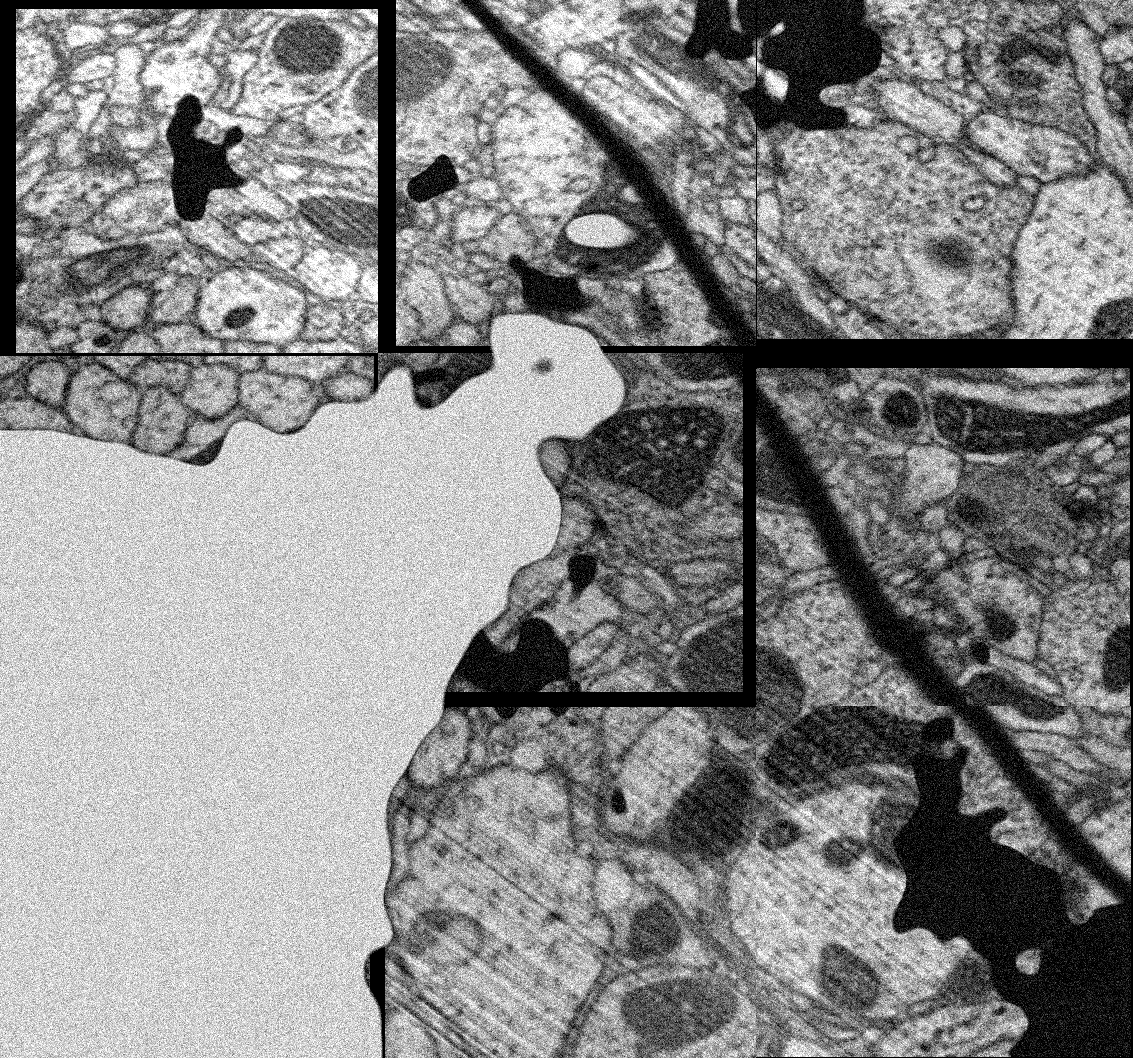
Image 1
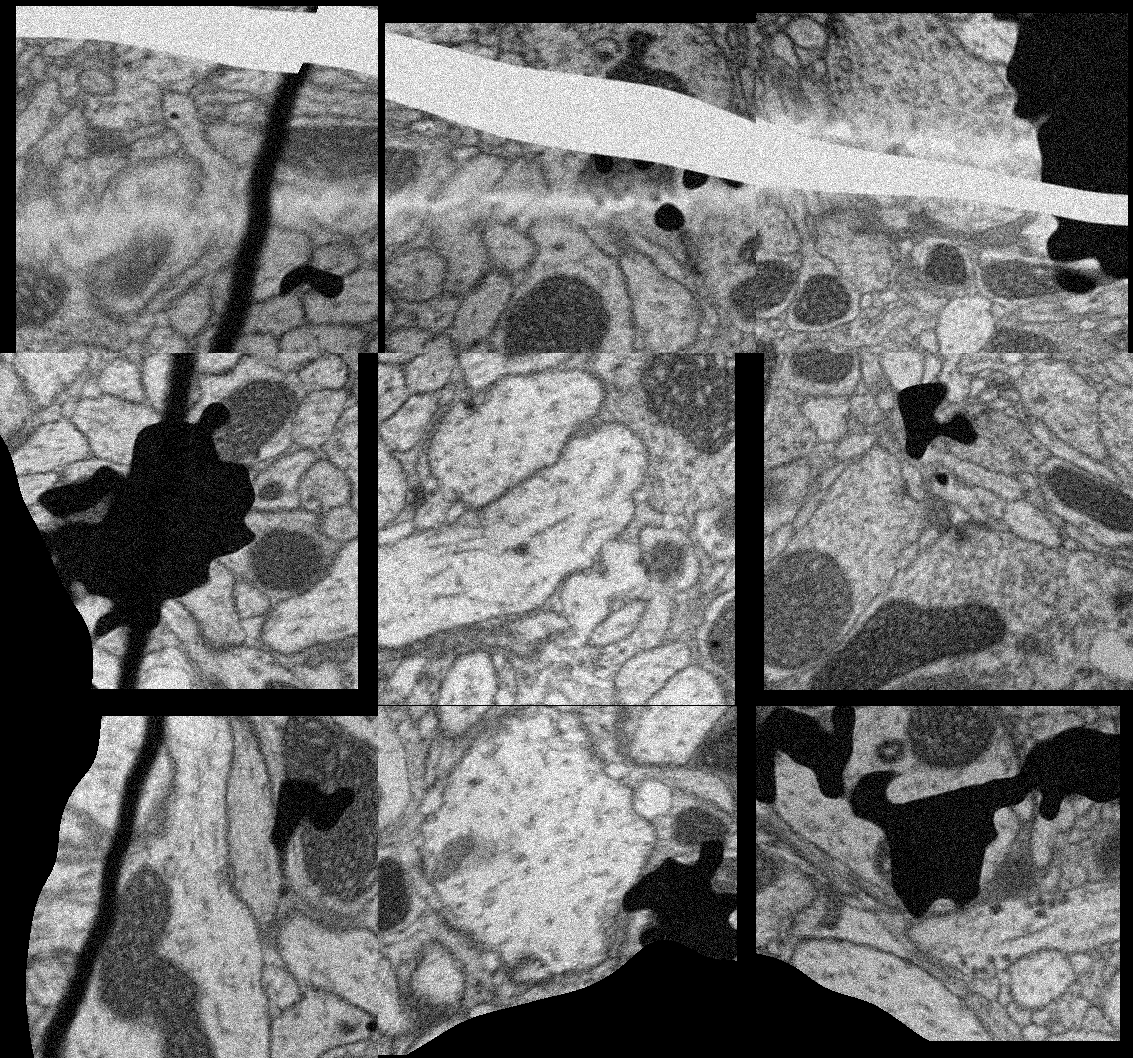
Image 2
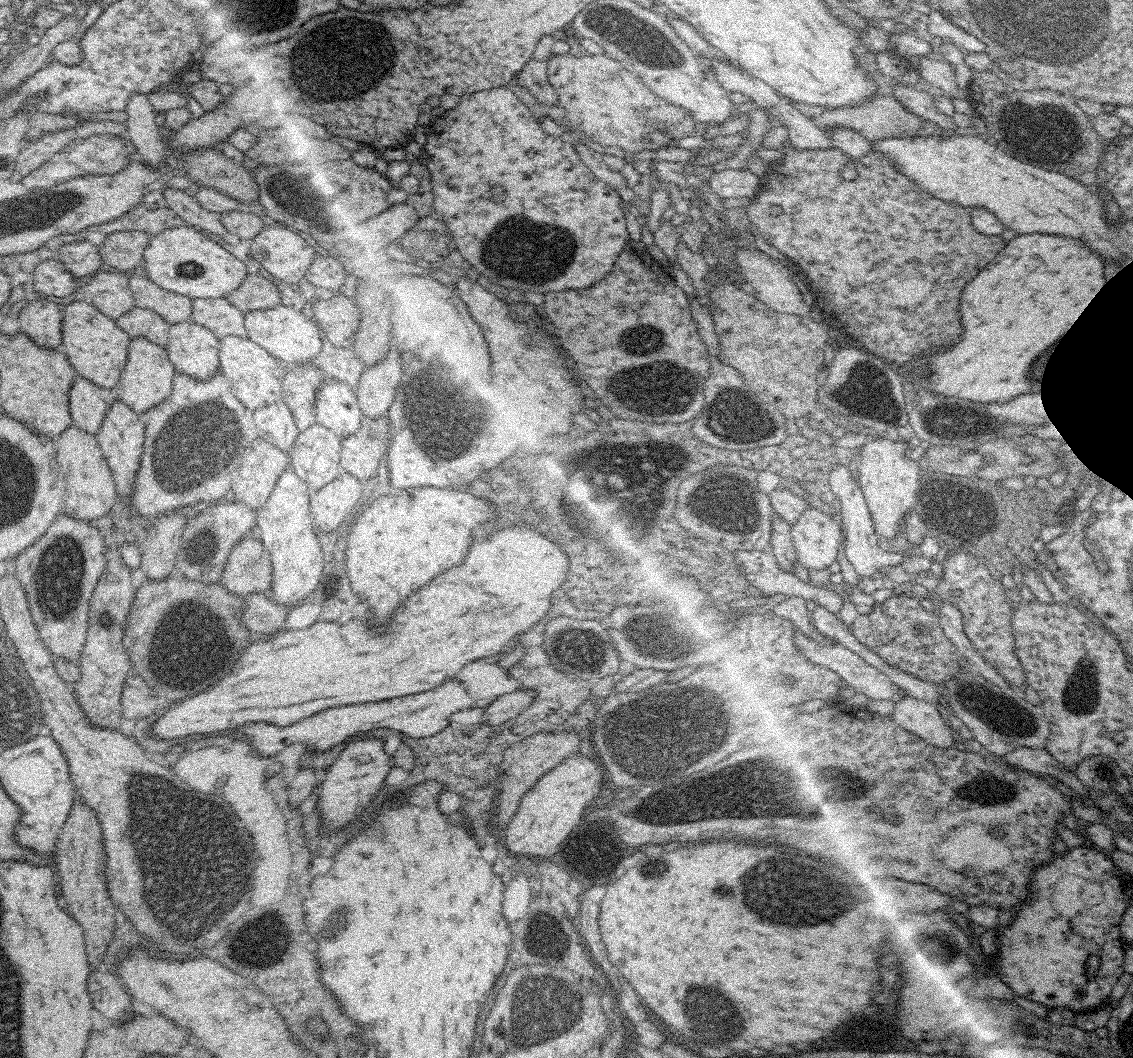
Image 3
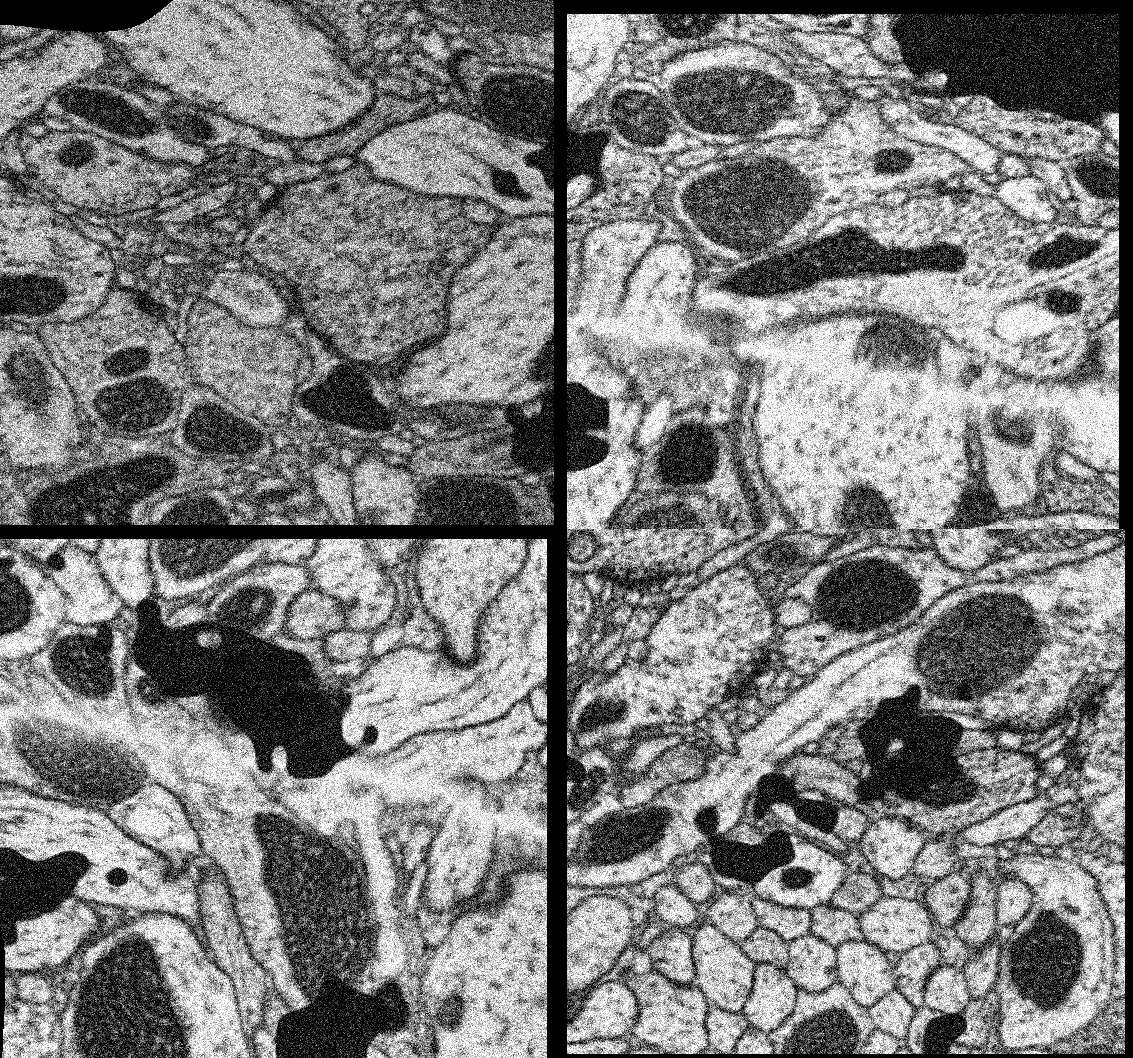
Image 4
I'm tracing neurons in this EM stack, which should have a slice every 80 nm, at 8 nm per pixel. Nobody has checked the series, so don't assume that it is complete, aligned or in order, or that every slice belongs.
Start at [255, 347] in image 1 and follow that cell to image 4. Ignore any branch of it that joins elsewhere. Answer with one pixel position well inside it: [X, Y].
[834, 924]

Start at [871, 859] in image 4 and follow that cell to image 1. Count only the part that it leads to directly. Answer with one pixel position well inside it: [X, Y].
[333, 274]

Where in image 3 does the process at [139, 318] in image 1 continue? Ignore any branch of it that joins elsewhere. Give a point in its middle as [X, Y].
[81, 259]

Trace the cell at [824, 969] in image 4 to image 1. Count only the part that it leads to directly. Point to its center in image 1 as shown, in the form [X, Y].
[212, 391]

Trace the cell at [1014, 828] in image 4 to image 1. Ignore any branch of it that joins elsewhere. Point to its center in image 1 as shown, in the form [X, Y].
[471, 224]

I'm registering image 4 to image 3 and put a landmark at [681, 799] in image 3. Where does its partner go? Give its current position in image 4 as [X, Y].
[792, 266]

